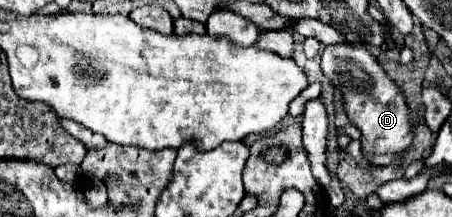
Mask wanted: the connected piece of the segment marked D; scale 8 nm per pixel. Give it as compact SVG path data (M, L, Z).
M335 45L325 47L321 53L323 75L343 91L343 109L351 125L361 131L363 155L385 155L405 151L413 141L413 123L409 105L397 83L383 71L377 59L365 47Z

